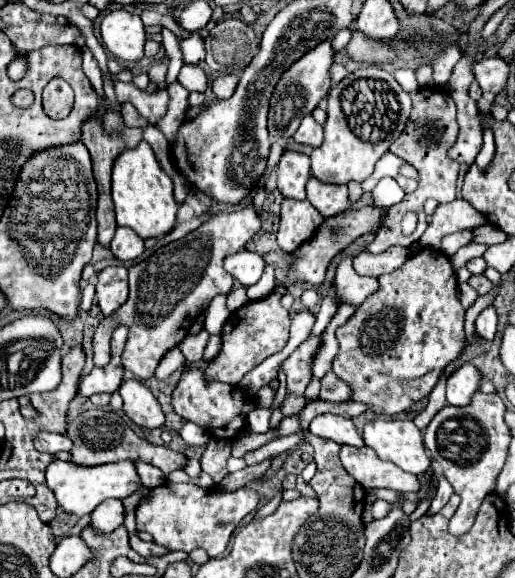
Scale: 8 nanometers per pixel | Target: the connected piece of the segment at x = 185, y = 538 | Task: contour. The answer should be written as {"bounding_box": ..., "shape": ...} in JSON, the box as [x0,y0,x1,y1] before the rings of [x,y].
{"bounding_box":[136,484,260,558],"shape":[[[172,484],[158,486],[152,490],[152,498],[138,506],[136,510],[136,526],[152,534],[154,542],[160,546],[168,546],[172,550],[192,552],[194,548],[204,548],[210,558],[218,558],[230,540],[230,534],[240,524],[240,520],[250,514],[258,506],[260,494],[250,488],[238,488],[234,492],[226,492],[220,486],[212,486],[208,490],[192,486],[192,484]]]}

